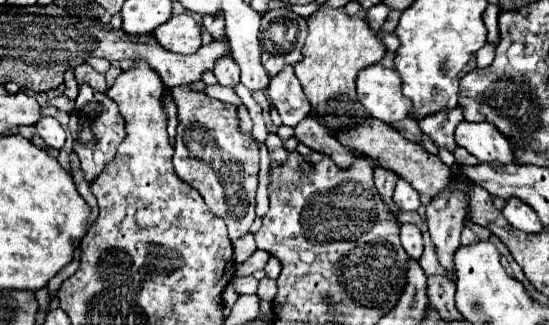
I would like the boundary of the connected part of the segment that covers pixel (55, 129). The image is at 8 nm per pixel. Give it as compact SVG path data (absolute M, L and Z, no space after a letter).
M43 117L35 127L37 133L43 137L43 141L47 143L47 147L61 149L65 145L65 129L55 117Z

